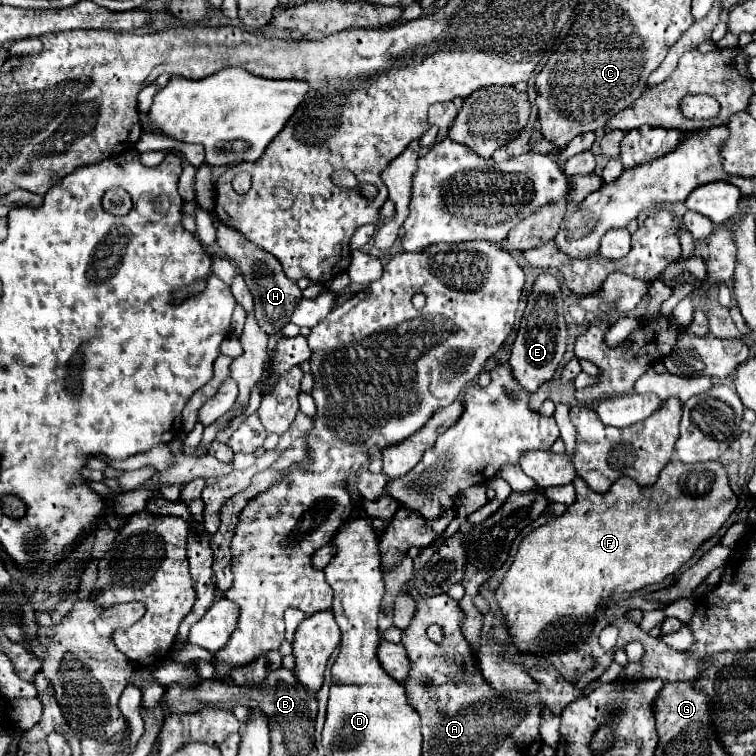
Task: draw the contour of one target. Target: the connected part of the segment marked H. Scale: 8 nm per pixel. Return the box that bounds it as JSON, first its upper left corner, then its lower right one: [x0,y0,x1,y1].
[217,225,301,337]

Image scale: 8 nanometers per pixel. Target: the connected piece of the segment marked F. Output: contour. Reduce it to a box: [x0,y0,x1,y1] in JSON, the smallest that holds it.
[493,461,737,659]

